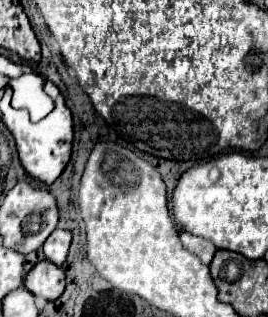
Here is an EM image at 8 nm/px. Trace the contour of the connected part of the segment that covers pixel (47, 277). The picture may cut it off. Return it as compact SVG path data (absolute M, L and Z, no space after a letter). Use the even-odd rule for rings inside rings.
M39 261L25 277L25 287L47 301L55 301L61 297L65 289L65 275L63 269L53 265L51 261Z

